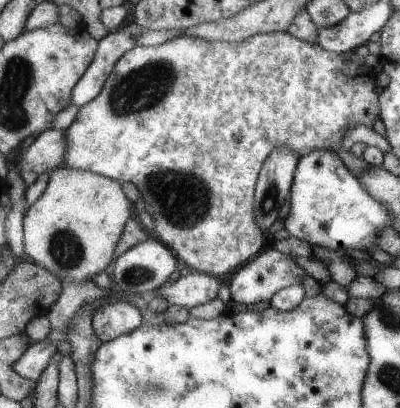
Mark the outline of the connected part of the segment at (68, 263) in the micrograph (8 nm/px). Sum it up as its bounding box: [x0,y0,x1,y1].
[22,167,129,281]

